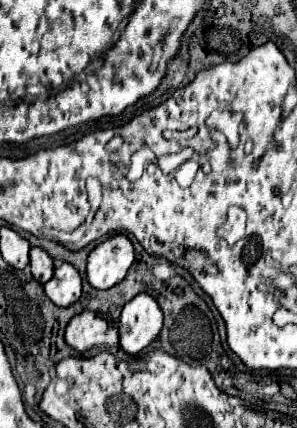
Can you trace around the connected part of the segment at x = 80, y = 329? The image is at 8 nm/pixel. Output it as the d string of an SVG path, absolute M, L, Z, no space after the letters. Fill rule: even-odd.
M84 311L68 323L66 343L78 353L88 353L96 347L112 351L118 345L118 327L92 311Z

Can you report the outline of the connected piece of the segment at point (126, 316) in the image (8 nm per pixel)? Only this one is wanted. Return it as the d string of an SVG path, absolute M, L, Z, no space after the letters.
M140 293L124 305L120 315L120 347L128 355L138 355L156 341L162 331L162 311L154 297Z

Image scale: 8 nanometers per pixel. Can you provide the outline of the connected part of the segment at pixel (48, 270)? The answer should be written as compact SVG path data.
M30 249L30 269L32 269L32 277L44 285L48 279L52 279L54 273L54 263L50 259L50 255L44 249Z

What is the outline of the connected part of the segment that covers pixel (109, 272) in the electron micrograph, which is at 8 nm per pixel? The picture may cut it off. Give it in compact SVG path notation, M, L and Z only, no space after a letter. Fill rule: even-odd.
M114 235L100 243L86 261L86 279L92 289L106 291L118 285L134 263L134 247L126 235Z

